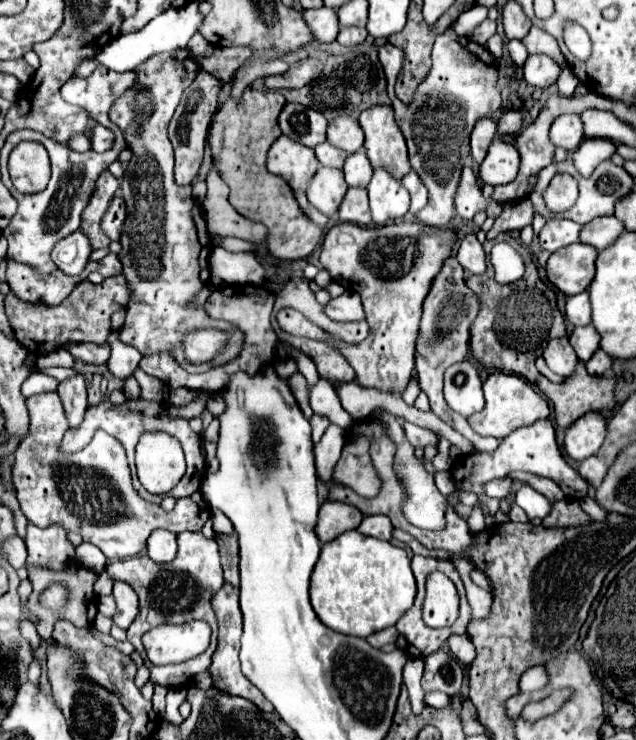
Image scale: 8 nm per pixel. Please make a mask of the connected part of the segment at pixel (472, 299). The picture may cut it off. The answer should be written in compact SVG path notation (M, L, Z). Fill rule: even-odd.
M451 254L443 262L439 276L445 286L431 286L429 296L425 298L425 304L423 304L421 330L419 330L419 338L417 338L417 346L415 346L415 372L417 372L417 376L421 376L421 390L429 396L433 414L437 414L453 430L463 434L463 438L467 438L475 450L479 450L479 446L481 446L481 450L495 450L499 442L495 438L481 438L479 434L475 434L471 430L471 426L467 424L467 420L463 416L459 416L457 412L453 412L443 398L443 374L449 366L453 366L455 362L461 362L467 354L469 326L479 312L479 300L471 290L467 290L465 280L463 280L465 272L463 272L461 264L457 262L455 254Z

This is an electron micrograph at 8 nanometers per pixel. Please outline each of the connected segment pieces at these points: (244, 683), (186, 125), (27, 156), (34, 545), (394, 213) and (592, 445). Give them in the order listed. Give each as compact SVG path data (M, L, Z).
M225 584L215 596L213 596L213 610L219 618L219 644L213 654L213 662L209 666L209 672L213 676L213 682L219 690L229 692L233 696L241 696L251 700L261 712L273 712L273 706L265 700L265 696L247 680L247 676L241 672L239 666L239 638L241 638L241 610L239 610L239 588L233 588L231 584Z
M199 72L193 84L185 90L173 118L169 124L169 140L175 150L175 182L177 184L191 184L193 178L197 176L197 170L203 160L203 150L205 150L205 138L207 130L211 124L211 116L215 114L217 108L217 96L221 90L221 82L213 78L207 72Z
M21 142L9 156L9 174L19 192L41 192L51 176L50 159L39 142Z
M27 524L27 562L35 566L47 566L61 570L67 560L75 556L75 546L67 540L65 528L61 524L53 524L49 528L39 528L35 524Z
M377 168L373 172L367 192L373 222L379 226L403 218L409 210L409 192L403 188L401 182L397 182L397 178L393 178L383 168Z
M587 412L571 428L565 430L565 450L573 460L583 462L585 458L599 452L605 436L605 418L599 412Z

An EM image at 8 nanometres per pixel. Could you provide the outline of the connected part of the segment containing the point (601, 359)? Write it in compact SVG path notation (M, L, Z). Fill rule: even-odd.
M597 350L591 360L587 362L587 372L589 374L597 374L597 376L603 376L607 370L611 370L611 364L613 364L613 358L605 352L605 350Z

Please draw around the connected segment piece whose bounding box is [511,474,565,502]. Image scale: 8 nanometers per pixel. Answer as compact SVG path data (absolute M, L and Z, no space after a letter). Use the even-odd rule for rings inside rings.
M511 474L513 480L517 482L527 482L527 484L533 484L533 488L537 492L541 492L545 498L549 498L551 502L557 502L557 500L563 500L565 494L561 492L561 488L553 482L553 480L547 480L547 478L539 478L539 476L531 476L531 474Z

